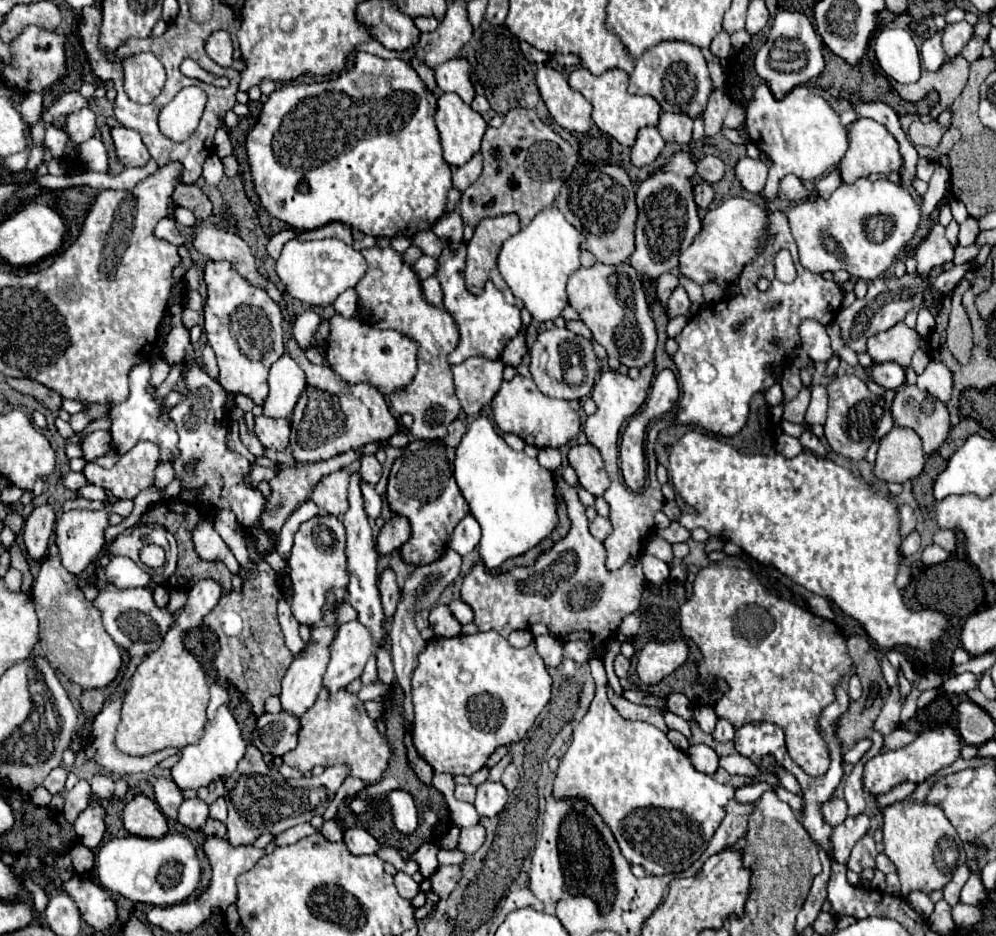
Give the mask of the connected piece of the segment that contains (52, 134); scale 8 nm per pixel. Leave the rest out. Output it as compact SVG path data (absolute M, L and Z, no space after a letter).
M49 126L47 132L45 132L45 142L47 142L47 152L49 156L53 158L61 158L63 152L65 152L65 146L69 142L69 134L65 130L59 130L59 128L53 128Z

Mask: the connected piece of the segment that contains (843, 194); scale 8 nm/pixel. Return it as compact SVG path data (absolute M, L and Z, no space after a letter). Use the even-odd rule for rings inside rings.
M859 178L853 184L841 184L829 198L807 198L787 212L789 228L799 248L799 262L807 270L815 274L847 270L853 278L863 280L875 280L889 270L903 246L911 240L919 216L919 206L911 198L911 194L899 184L889 182L887 178L879 178L875 182L869 178ZM869 216L885 216L885 220L893 224L883 242L871 242L867 238L863 220ZM829 238L841 248L841 252L827 248L825 242Z

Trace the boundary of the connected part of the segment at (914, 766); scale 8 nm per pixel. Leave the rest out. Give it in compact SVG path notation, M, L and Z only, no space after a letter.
M949 724L923 730L911 744L907 744L899 750L891 750L891 752L885 752L885 754L871 758L865 764L863 786L871 796L881 796L881 794L891 792L895 786L903 784L903 782L913 782L913 784L923 782L927 776L935 774L939 768L955 762L961 754L961 746L963 746L963 740L961 740L959 732Z

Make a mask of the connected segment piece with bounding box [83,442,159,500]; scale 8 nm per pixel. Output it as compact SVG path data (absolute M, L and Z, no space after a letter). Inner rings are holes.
M137 442L127 454L121 454L113 468L107 470L87 462L83 474L91 484L113 490L119 500L135 500L141 490L153 486L157 466L159 448L151 442Z

